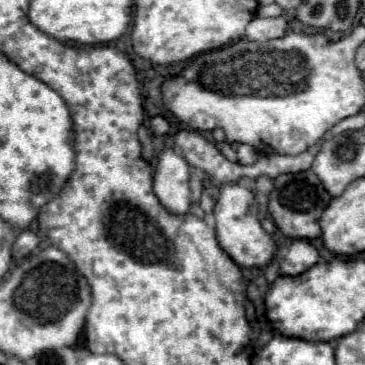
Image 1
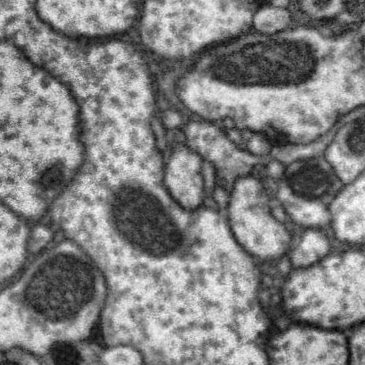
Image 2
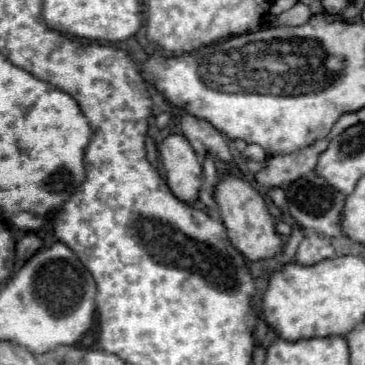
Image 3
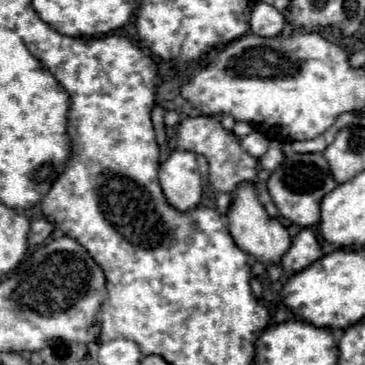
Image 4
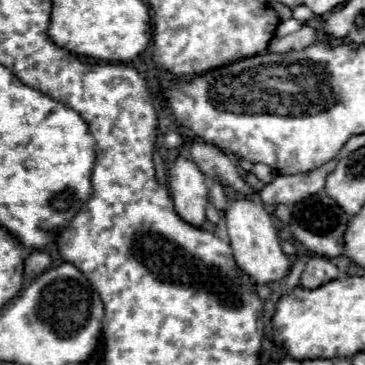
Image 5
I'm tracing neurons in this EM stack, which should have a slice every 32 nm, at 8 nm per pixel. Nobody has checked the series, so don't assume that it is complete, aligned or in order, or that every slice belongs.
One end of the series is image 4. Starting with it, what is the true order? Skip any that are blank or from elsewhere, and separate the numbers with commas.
4, 2, 1, 5, 3

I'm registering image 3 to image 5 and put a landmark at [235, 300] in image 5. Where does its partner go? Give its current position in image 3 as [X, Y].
[228, 280]

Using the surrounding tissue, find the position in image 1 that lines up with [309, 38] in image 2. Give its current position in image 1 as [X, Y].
[300, 49]

